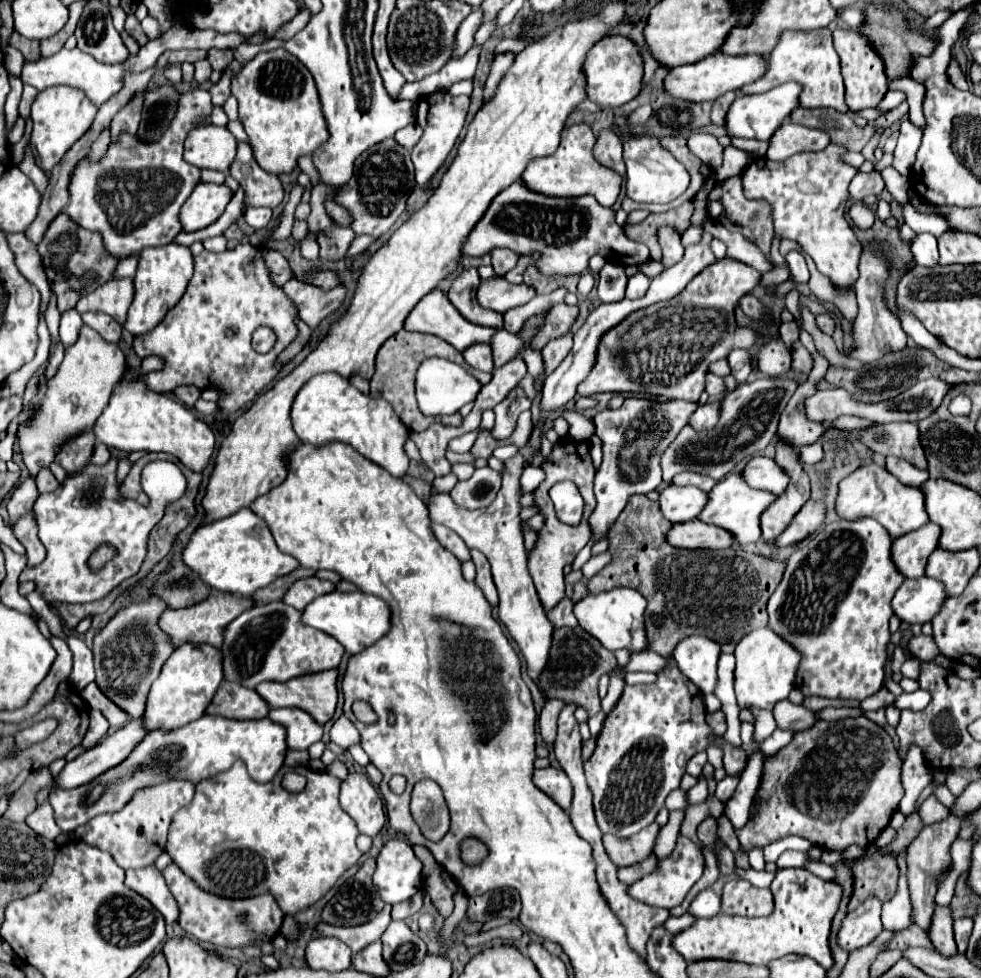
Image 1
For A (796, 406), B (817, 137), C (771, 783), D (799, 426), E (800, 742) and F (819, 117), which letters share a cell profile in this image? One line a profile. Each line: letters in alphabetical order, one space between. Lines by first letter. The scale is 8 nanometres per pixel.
A D
B
C E
F

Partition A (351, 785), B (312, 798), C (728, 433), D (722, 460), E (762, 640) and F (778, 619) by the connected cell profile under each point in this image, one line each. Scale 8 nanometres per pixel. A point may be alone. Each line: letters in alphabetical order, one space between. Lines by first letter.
A
B
C D
E
F

